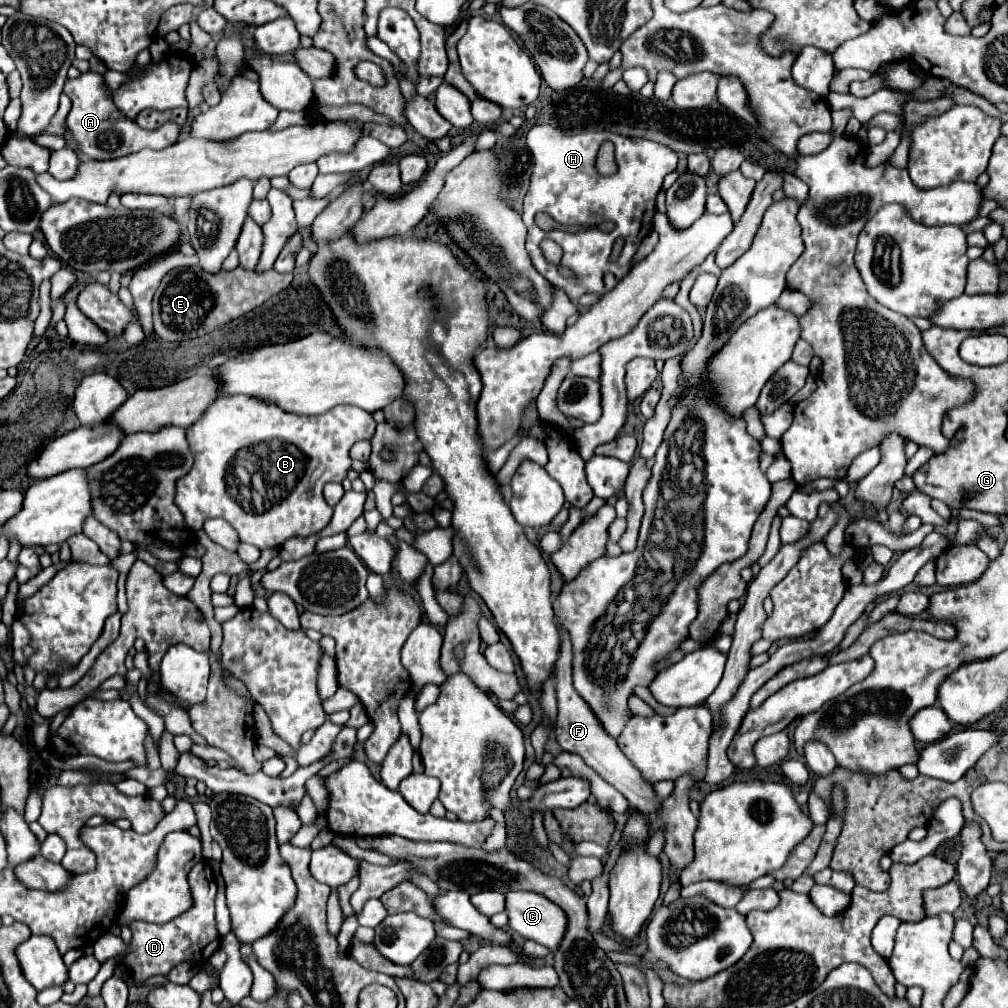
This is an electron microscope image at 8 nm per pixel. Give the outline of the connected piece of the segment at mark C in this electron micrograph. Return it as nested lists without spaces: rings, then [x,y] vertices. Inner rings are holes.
[[[510,890],[506,892],[506,912],[508,926],[516,934],[550,950],[558,948],[566,930],[566,916],[554,902],[536,892]]]

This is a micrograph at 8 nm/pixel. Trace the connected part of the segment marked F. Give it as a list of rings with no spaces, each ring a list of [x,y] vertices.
[[[560,628],[560,640],[562,640],[560,654],[554,664],[556,694],[558,694],[558,718],[556,718],[554,734],[556,734],[560,748],[582,756],[590,768],[594,768],[608,784],[612,784],[618,792],[622,792],[626,796],[626,800],[630,802],[632,808],[636,808],[644,814],[658,810],[660,798],[656,798],[652,784],[642,780],[640,772],[628,762],[628,758],[618,748],[616,740],[610,734],[606,734],[606,728],[602,726],[598,716],[594,716],[590,706],[586,702],[582,702],[582,696],[574,690],[574,686],[572,686],[572,642],[570,642],[570,634],[566,632],[566,628]]]

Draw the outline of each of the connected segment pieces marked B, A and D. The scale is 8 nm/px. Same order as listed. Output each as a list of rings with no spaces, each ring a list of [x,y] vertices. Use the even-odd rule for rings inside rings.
[[[246,396],[216,398],[206,412],[186,428],[186,438],[194,454],[194,466],[176,480],[174,504],[180,508],[186,524],[192,530],[202,530],[208,518],[226,520],[240,536],[240,542],[258,546],[260,550],[280,546],[296,536],[318,534],[332,518],[332,506],[326,504],[322,488],[328,482],[342,482],[350,468],[350,448],[358,440],[370,440],[376,422],[370,412],[356,406],[336,406],[320,416],[296,416],[278,410],[276,406],[254,402]],[[244,448],[244,468],[234,468],[232,460]]]
[[[86,72],[86,74],[80,74],[78,78],[68,78],[64,86],[64,94],[72,100],[72,108],[66,118],[68,129],[77,141],[79,151],[86,159],[110,160],[110,158],[134,154],[144,148],[164,150],[166,146],[172,146],[174,142],[178,142],[180,126],[176,122],[164,122],[156,130],[144,130],[132,118],[122,114],[122,110],[114,106],[112,94],[102,74]]]
[[[198,862],[190,874],[188,874],[188,884],[192,892],[192,906],[176,916],[174,920],[166,924],[148,924],[142,920],[130,922],[132,930],[132,940],[126,944],[119,936],[110,936],[108,932],[100,936],[94,942],[94,956],[98,962],[106,962],[108,958],[120,958],[124,968],[132,972],[132,978],[136,982],[142,982],[150,976],[156,974],[166,974],[170,968],[174,968],[180,962],[194,962],[194,964],[204,964],[206,956],[204,950],[208,948],[208,960],[220,946],[220,934],[216,930],[214,922],[214,896],[217,894],[217,884],[210,864],[208,862]]]

